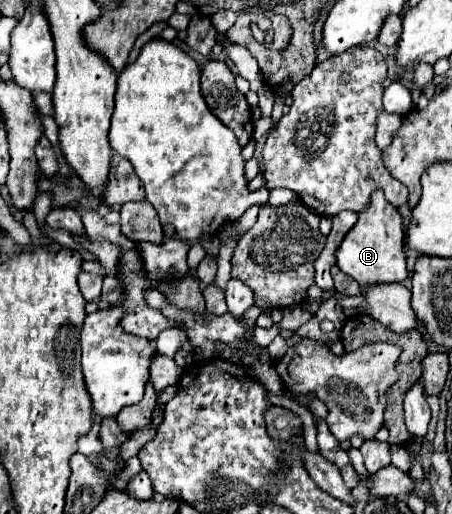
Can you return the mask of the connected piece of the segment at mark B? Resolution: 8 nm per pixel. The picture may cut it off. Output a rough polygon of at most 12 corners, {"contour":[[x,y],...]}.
{"contour":[[375,192],[335,256],[359,286],[409,276],[399,212]]}

